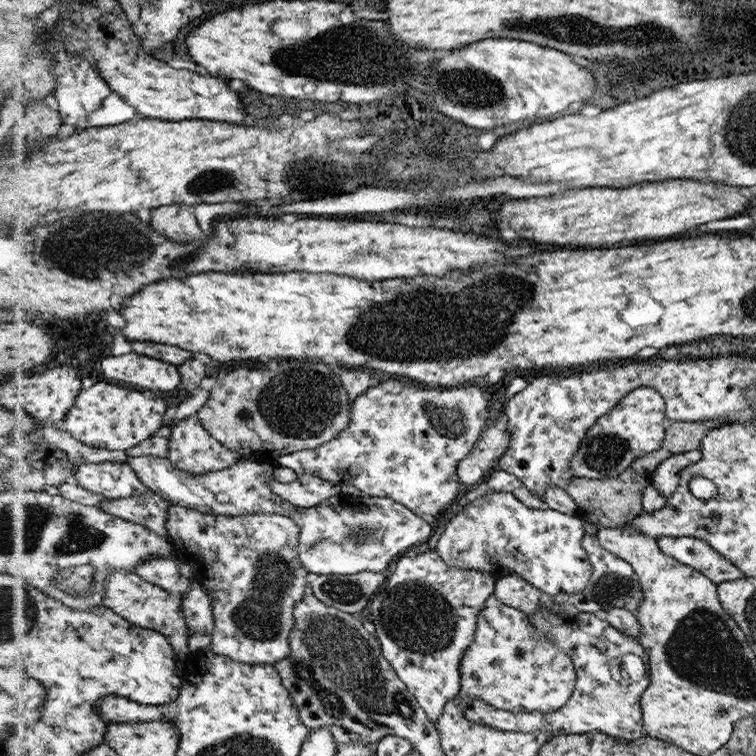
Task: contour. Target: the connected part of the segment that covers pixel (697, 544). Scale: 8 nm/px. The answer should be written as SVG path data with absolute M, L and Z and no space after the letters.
M661 536L656 539L658 547L676 561L701 571L714 583L736 580L744 572L725 555L709 545L706 541L691 536Z

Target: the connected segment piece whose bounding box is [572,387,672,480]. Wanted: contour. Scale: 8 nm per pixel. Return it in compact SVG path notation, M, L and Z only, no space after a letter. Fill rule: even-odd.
M650 387L634 389L618 405L614 405L602 416L587 433L586 442L581 443L580 449L574 453L572 462L574 477L585 479L607 479L618 476L631 462L645 456L645 454L660 451L662 442L666 438L669 423L672 422L666 410L665 395Z

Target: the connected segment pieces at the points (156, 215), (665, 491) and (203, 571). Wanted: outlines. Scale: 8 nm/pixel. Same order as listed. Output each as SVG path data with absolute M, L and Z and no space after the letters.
M166 205L151 212L153 227L165 237L186 244L208 238L200 228L194 205Z
M697 449L667 458L649 474L649 483L664 498L670 497L677 489L677 486L680 485L680 480L682 480L681 472L700 461L702 457L703 454Z
M174 505L169 512L167 527L169 530L168 539L173 543L175 548L174 553L180 556L183 561L186 561L194 567L195 578L206 585L207 590L213 599L218 628L214 630L212 650L216 652L218 656L225 655L230 658L237 659L240 662L246 662L252 665L276 665L278 662L288 659L290 653L293 652L290 636L292 634L293 626L296 624L296 618L294 618L293 610L298 604L300 604L304 597L304 590L306 590L305 578L309 573L300 559L300 525L295 523L292 517L274 513L230 516L226 514L208 514L207 512L194 510L190 507Z

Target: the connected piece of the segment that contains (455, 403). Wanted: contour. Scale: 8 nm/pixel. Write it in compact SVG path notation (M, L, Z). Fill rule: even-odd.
M388 379L380 382L378 386L370 387L364 394L353 399L352 410L349 425L338 434L338 438L330 440L328 443L321 444L315 449L299 450L290 454L282 455L276 460L276 466L292 469L299 477L302 474L318 474L320 478L334 478L339 484L350 484L356 486L361 491L360 496L374 496L392 498L396 502L402 503L402 506L409 507L414 514L432 514L438 515L440 512L454 510L455 501L466 491L465 486L461 484L460 478L457 478L457 466L472 452L473 446L482 440L485 436L486 424L488 424L488 400L484 398L480 388L474 388L473 385L468 388L457 387L426 387L415 384L410 380Z

